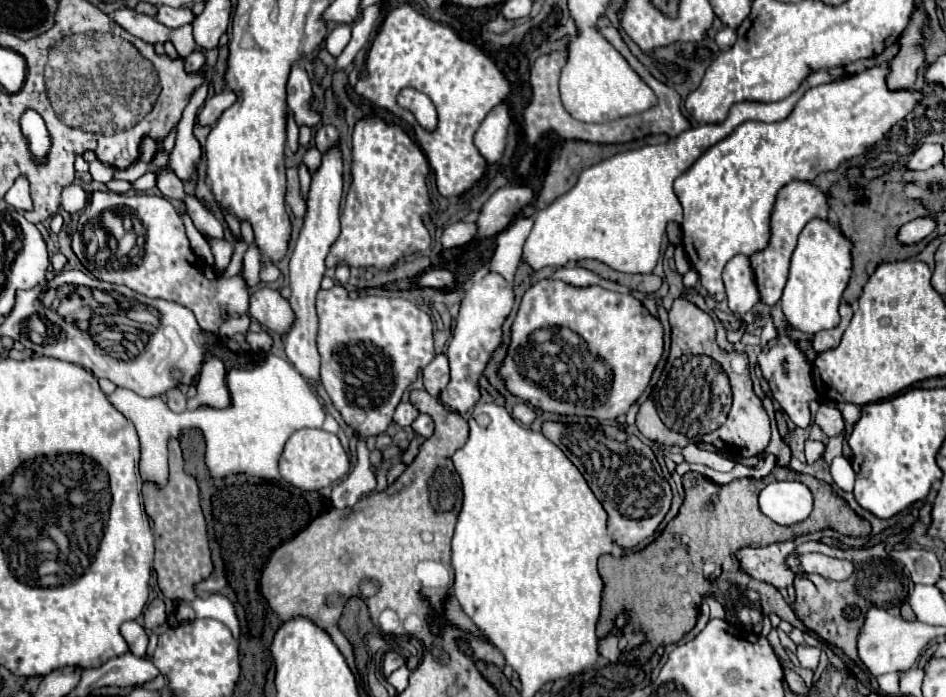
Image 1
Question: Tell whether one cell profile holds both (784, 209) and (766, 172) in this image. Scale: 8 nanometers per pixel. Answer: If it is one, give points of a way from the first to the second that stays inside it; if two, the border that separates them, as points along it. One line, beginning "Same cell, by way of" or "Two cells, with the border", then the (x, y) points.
Two cells, with the border (749, 257), (769, 246), (771, 215), (777, 200), (777, 193), (785, 185), (793, 181), (811, 182)

